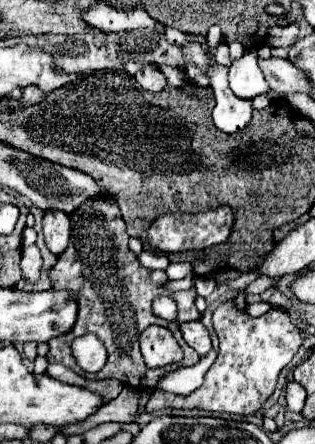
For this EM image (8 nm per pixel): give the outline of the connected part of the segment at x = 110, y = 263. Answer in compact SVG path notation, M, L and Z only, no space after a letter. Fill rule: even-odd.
M93 199L85 201L73 215L71 215L71 241L69 247L63 255L59 255L55 267L51 269L51 281L55 289L69 289L77 295L79 303L79 317L73 329L57 339L49 341L49 353L47 359L49 363L61 363L69 369L73 369L77 375L83 375L85 379L119 379L125 385L131 387L141 387L145 379L145 363L139 351L139 333L149 327L149 325L163 325L167 327L177 343L181 345L185 357L181 361L181 367L195 365L199 361L199 355L185 343L185 339L179 333L179 325L185 321L195 321L199 319L199 311L195 309L195 299L197 291L195 287L189 291L183 291L183 303L179 305L179 315L175 323L157 319L151 313L151 301L159 295L175 295L173 291L163 287L163 281L167 281L165 271L151 271L141 267L137 261L137 255L131 253L127 245L127 231L125 231L125 221L121 219L121 211L115 201L111 199ZM93 333L97 335L103 345L107 347L109 359L107 365L95 375L95 373L85 373L81 367L75 363L71 355L71 341L77 335Z

